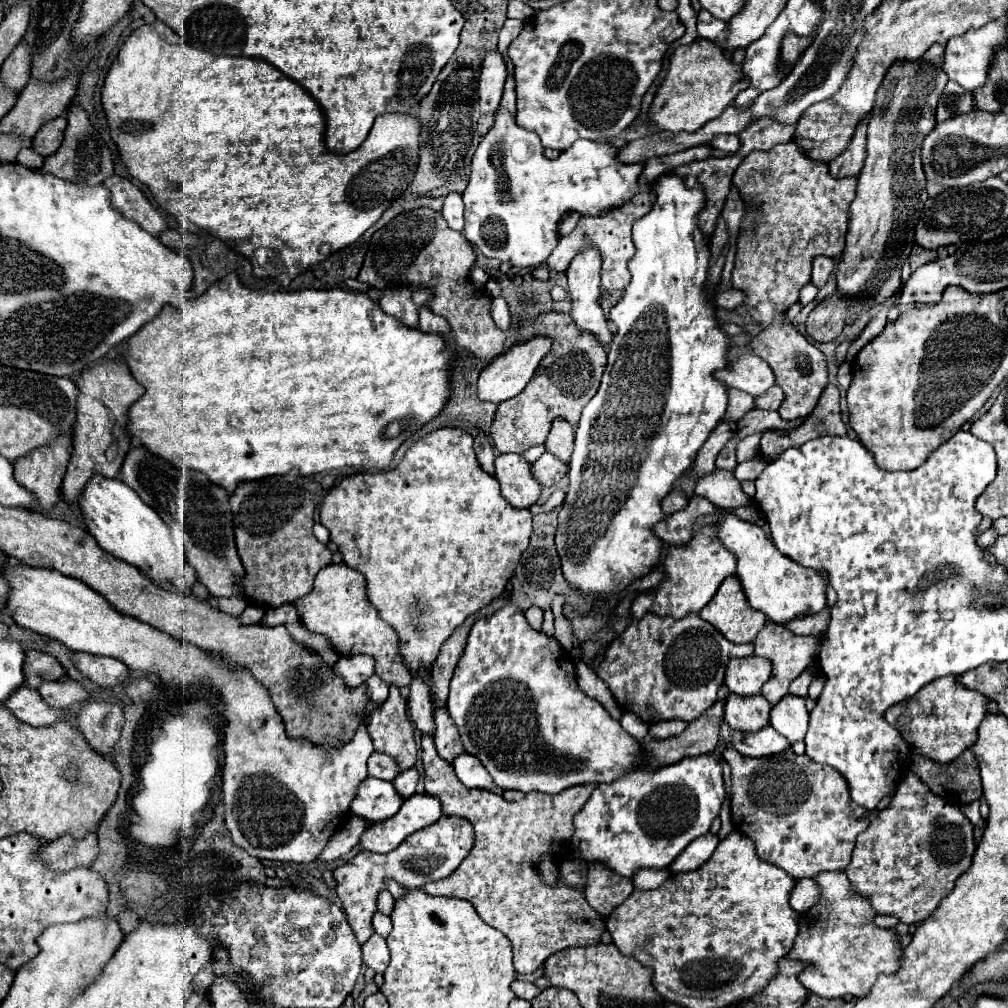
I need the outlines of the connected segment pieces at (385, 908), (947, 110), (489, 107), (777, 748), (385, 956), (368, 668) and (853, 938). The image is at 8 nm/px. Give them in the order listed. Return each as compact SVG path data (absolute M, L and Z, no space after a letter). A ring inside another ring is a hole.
M382 890L380 896L378 896L378 912L390 914L392 908L394 908L394 898L392 898L392 894L390 894L388 890Z
M948 82L944 94L938 102L938 108L936 108L936 122L942 124L942 122L950 120L952 116L970 112L972 106L974 106L972 92L960 88L960 84L956 84L956 82Z
M498 52L486 56L478 80L480 114L494 114L502 100L502 88L506 80L506 62Z
M772 726L756 732L756 734L732 732L732 744L742 756L750 756L750 758L782 754L790 748L788 740L784 740L784 736L780 736Z
M372 934L368 938L368 942L362 946L362 958L368 968L372 968L376 972L384 972L384 968L388 966L388 960L390 960L386 940L380 934Z
M358 654L358 656L342 656L334 664L334 670L336 670L336 674L340 674L344 678L346 686L356 688L362 682L366 682L370 676L376 674L374 666L376 666L376 660L372 656Z
M844 870L820 872L814 876L814 882L820 888L820 898L800 916L798 936L786 958L808 962L798 980L812 994L822 998L842 998L846 994L856 998L866 996L880 974L892 974L900 968L904 954L900 940L894 930L874 924L876 912L872 904L854 890Z

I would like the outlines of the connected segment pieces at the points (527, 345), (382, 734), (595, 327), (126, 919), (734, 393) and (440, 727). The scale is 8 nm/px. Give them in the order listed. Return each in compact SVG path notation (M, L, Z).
M540 334L532 336L530 340L524 340L522 344L520 342L512 344L512 348L504 356L498 356L486 370L480 372L480 378L478 378L480 400L500 404L504 400L510 400L510 398L518 396L524 390L524 386L530 382L530 378L534 376L540 360L548 354L550 346L552 346L550 336L540 336Z
M392 684L386 702L378 708L378 712L370 714L368 734L376 752L396 758L402 770L414 766L418 754L414 728L406 716L406 700L402 698L398 686Z
M586 248L580 254L576 254L576 258L572 258L572 264L568 266L566 276L568 276L570 298L572 298L572 318L574 318L576 326L580 330L592 332L602 342L602 346L608 348L612 332L608 330L604 312L602 312L600 304L598 304L598 296L600 296L600 268L602 268L602 256L600 256L600 252L596 248Z
M122 910L116 920L120 922L120 926L122 926L122 930L124 930L126 934L132 932L132 930L136 928L136 924L138 924L138 916L136 916L136 912L132 912L132 910Z
M728 388L728 410L724 420L740 420L746 412L754 408L754 396L748 396L746 392L740 392L736 388Z
M444 706L434 708L434 718L436 718L436 734L434 734L436 750L446 762L452 762L456 756L464 752L458 728L454 720L448 716L448 710Z

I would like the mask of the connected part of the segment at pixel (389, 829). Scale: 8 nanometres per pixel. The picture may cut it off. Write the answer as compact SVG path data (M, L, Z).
M414 794L408 800L404 800L396 816L392 816L386 822L372 824L364 832L360 846L362 850L386 854L394 850L406 836L434 824L440 816L442 816L442 808L436 798L426 796L426 794L422 796Z

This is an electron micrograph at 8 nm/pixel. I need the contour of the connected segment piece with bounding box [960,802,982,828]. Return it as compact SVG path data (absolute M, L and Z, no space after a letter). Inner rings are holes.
M978 802L964 804L960 810L962 810L962 814L964 814L972 824L976 824L976 826L982 828L982 818L980 818L980 812L978 812Z

